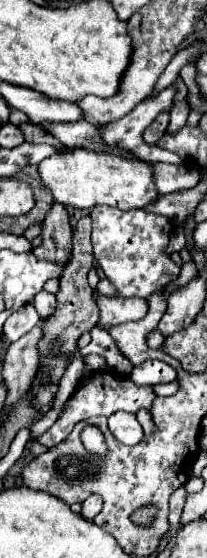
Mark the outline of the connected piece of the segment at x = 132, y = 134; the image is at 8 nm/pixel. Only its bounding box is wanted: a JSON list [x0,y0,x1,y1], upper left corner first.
[101,86,183,164]

